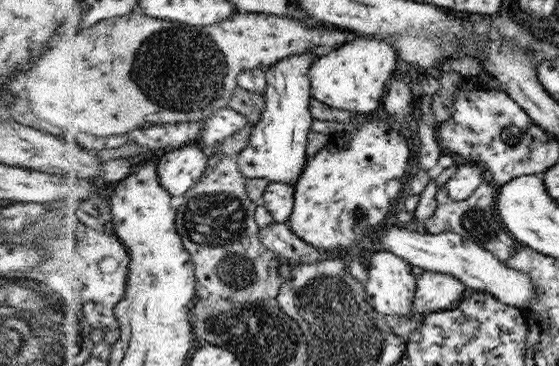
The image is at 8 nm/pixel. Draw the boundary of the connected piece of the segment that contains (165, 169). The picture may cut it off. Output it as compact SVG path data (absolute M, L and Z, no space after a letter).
M198 143L164 152L158 166L162 185L172 195L184 197L206 176L210 161Z

